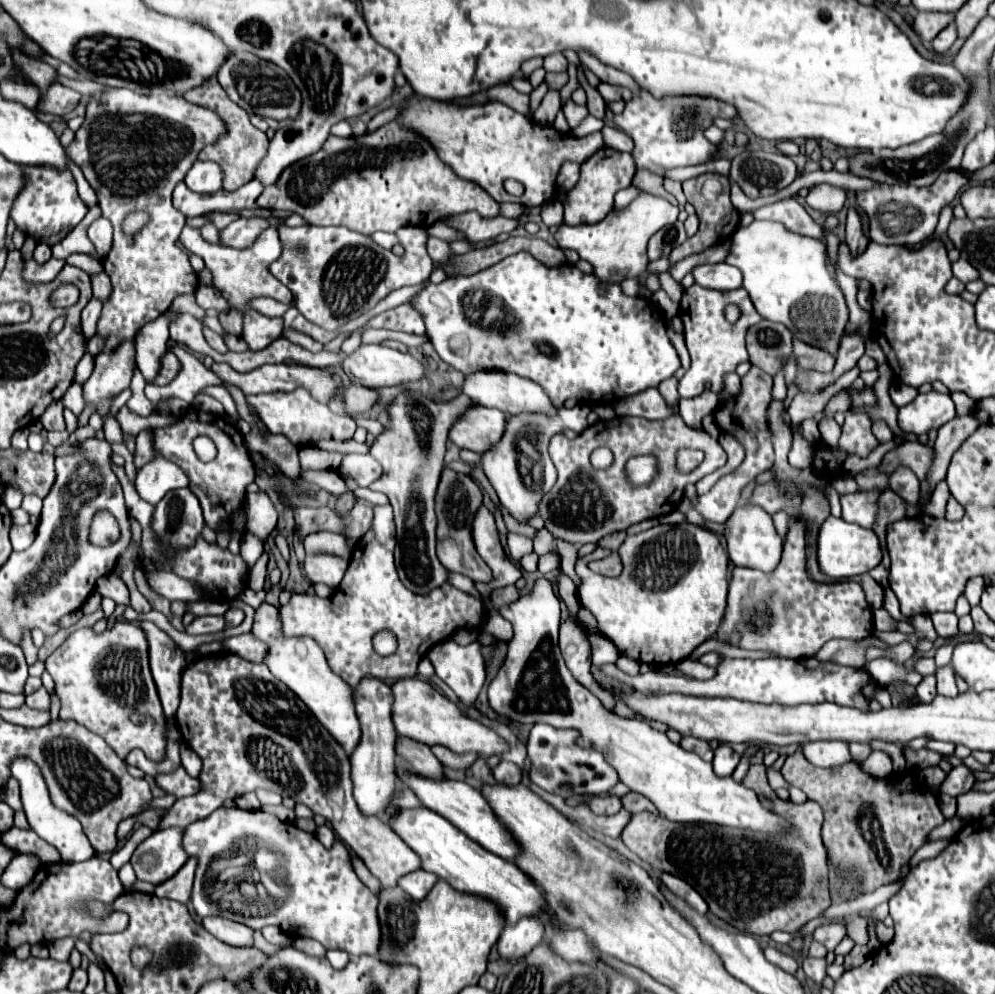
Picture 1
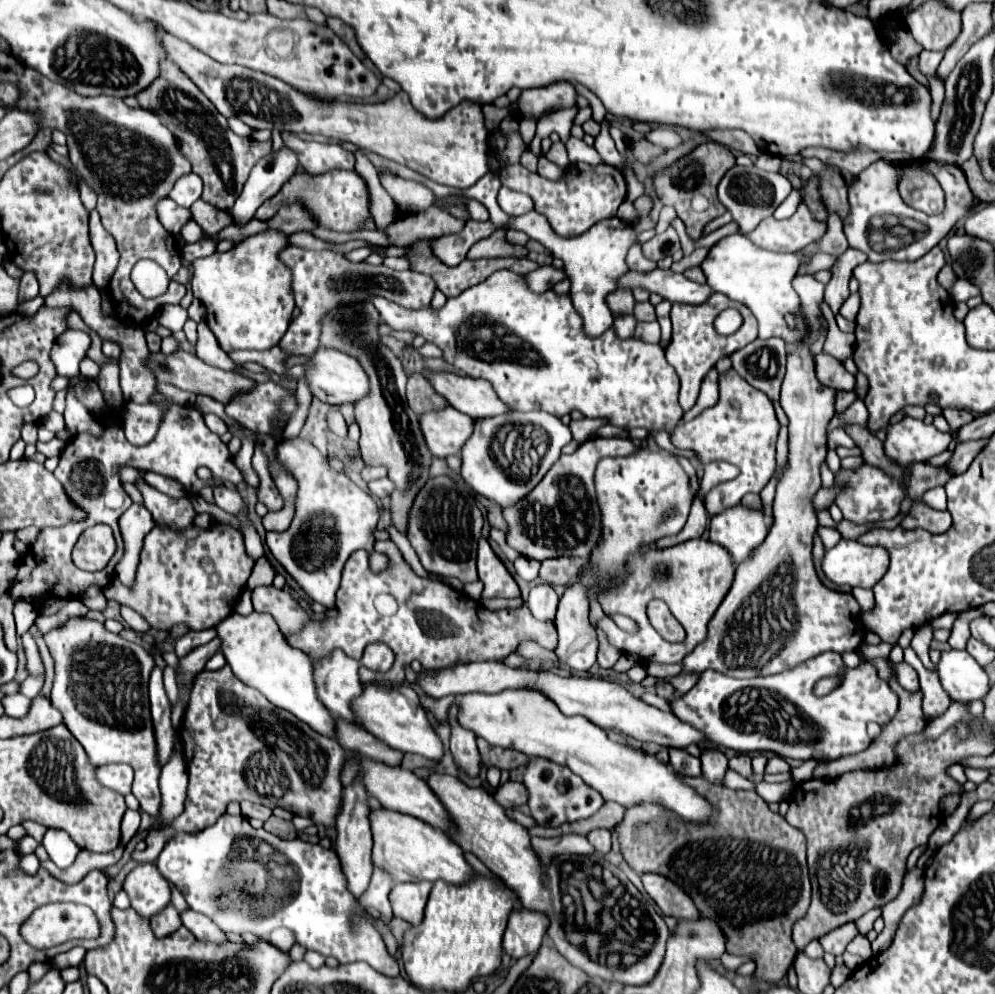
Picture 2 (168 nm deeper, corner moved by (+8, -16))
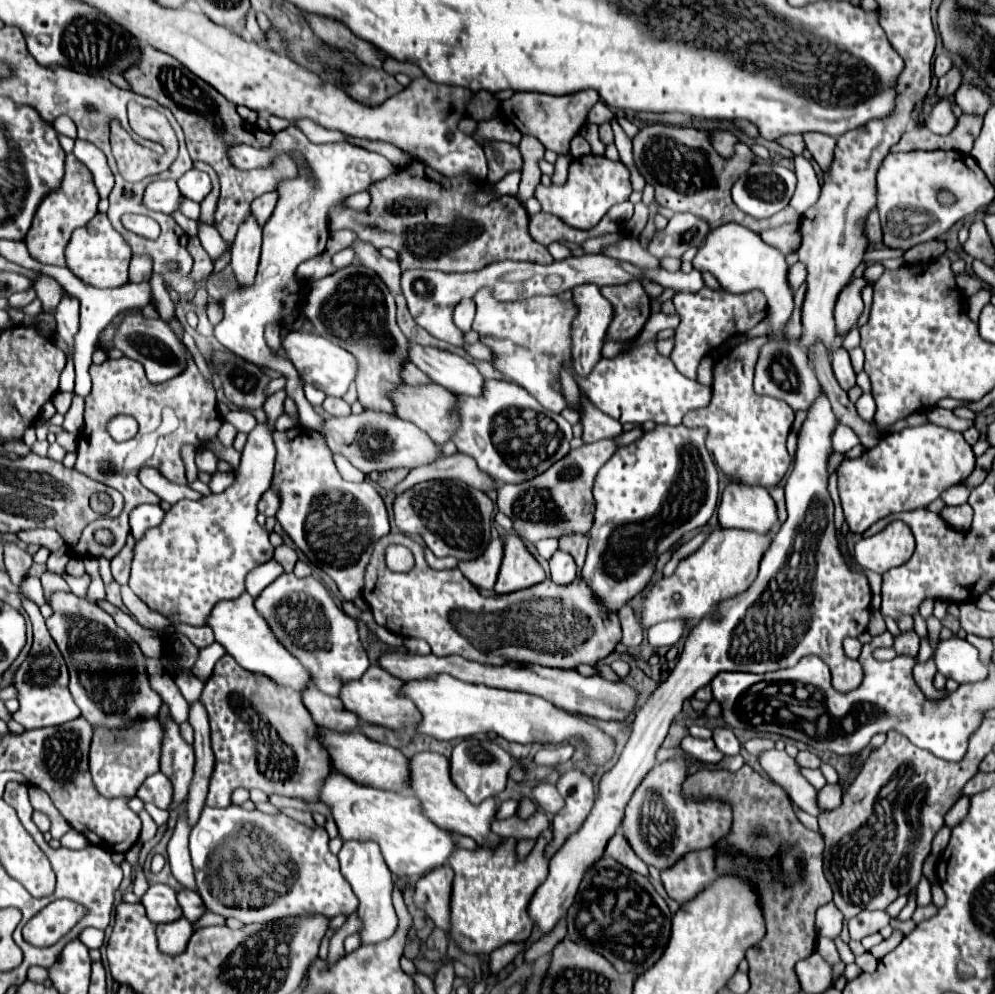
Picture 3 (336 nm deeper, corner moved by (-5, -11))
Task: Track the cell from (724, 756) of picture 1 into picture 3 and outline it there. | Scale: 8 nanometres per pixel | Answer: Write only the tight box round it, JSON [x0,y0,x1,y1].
[713,727,741,755]

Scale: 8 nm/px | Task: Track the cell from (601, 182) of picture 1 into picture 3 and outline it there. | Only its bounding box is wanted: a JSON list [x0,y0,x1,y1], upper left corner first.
[535,155,631,229]

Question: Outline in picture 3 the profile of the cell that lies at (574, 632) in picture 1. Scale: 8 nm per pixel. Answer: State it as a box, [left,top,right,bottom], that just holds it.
[581,425,717,611]

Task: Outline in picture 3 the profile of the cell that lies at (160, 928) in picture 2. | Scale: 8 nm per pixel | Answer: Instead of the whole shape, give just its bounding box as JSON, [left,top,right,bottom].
[157,917,193,955]

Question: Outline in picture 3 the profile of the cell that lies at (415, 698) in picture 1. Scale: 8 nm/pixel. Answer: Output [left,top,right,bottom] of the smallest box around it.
[339,665,419,729]

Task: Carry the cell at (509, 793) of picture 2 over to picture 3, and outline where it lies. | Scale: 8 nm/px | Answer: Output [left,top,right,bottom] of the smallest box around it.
[533,783,563,813]

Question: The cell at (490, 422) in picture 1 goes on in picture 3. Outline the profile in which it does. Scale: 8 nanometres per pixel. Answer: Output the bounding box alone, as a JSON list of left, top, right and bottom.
[391,383,459,445]

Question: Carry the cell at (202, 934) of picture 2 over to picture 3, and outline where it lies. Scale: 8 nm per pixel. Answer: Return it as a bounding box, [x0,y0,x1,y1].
[177,889,205,923]

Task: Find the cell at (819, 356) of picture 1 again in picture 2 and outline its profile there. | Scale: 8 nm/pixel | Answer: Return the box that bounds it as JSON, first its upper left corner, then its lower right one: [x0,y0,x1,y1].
[814,352,856,390]

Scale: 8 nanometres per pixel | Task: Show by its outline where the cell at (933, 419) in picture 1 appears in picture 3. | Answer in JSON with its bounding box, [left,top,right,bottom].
[837,423,975,533]

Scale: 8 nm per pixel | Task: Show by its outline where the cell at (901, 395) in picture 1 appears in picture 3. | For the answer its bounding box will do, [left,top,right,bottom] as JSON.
[927,407,975,431]

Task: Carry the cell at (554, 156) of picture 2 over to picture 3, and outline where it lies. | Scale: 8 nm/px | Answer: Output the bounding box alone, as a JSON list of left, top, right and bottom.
[551,157,569,185]

